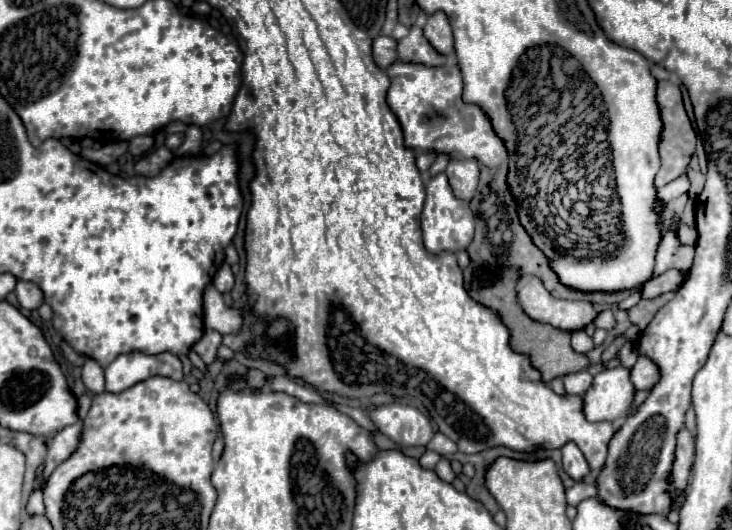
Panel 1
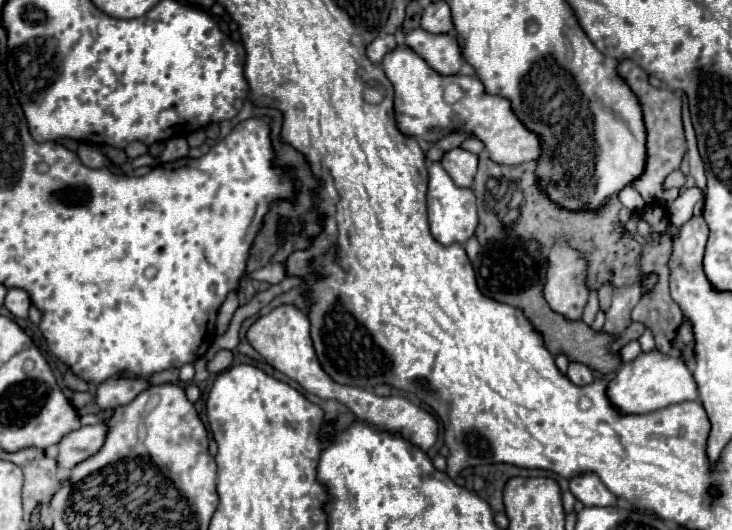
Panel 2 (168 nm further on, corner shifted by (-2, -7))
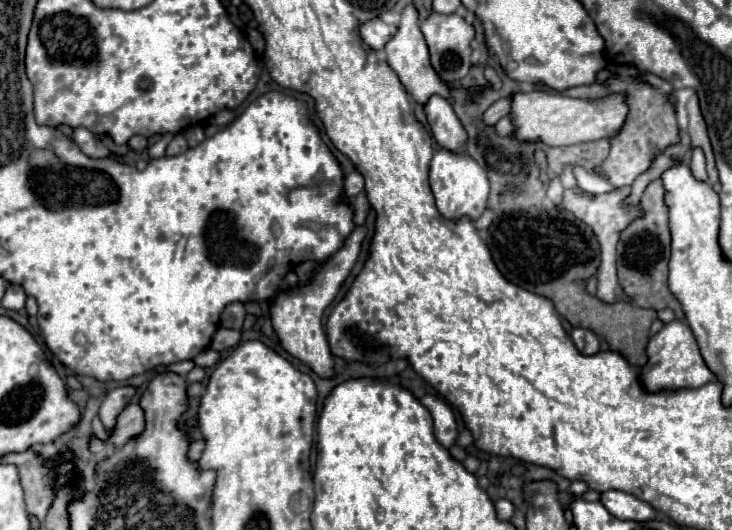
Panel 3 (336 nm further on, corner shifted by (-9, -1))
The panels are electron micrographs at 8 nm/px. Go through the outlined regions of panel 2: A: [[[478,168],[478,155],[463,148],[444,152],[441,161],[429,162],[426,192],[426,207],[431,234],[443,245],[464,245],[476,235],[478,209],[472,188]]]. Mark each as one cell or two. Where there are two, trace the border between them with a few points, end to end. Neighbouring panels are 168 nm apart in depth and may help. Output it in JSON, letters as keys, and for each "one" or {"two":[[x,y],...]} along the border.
{"A":{"two":[[440,161],[442,168],[457,185],[471,187]]}}

